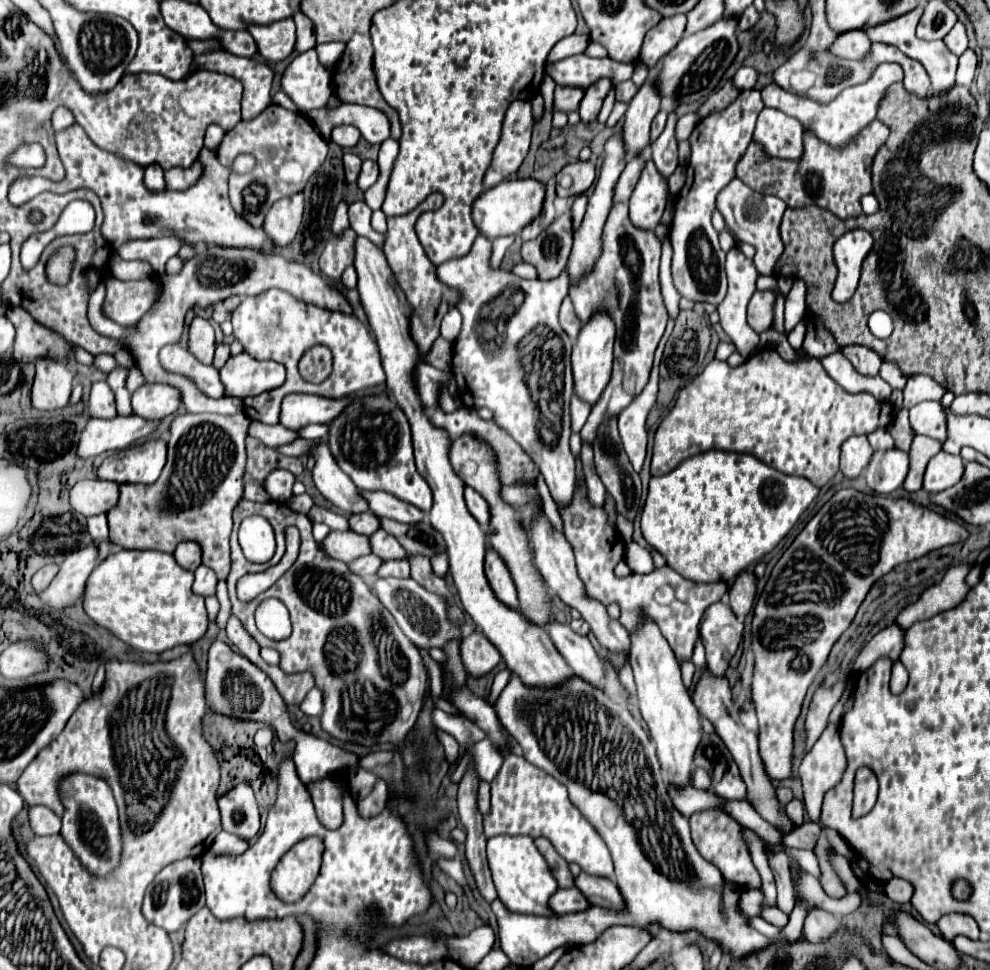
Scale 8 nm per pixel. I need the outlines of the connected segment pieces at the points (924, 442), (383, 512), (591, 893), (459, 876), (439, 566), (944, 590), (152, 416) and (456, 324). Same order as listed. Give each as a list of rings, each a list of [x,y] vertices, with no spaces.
[[[915,436],[911,450],[909,450],[909,474],[903,482],[903,488],[907,492],[917,492],[921,488],[921,478],[925,472],[925,466],[929,458],[933,458],[941,450],[941,444],[933,438]]]
[[[363,492],[365,500],[369,502],[369,510],[377,516],[383,518],[391,518],[403,524],[419,524],[423,522],[425,514],[421,510],[417,510],[415,506],[401,502],[399,498],[393,498],[391,494],[385,492]]]
[[[581,872],[575,878],[575,886],[593,902],[593,906],[607,908],[607,910],[623,910],[625,898],[619,890],[619,886],[609,878],[597,878]]]
[[[455,856],[455,858],[451,858],[451,860],[445,860],[445,858],[439,858],[439,862],[437,862],[439,866],[441,866],[441,870],[445,870],[457,884],[461,884],[463,888],[467,886],[467,880],[465,880],[465,874],[463,874],[463,864],[461,864],[461,860]]]
[[[441,554],[441,558],[435,558],[431,560],[431,566],[433,566],[433,572],[439,576],[439,578],[445,578],[447,572],[449,572],[449,564],[447,564],[447,554]]]
[[[959,564],[959,566],[951,566],[945,574],[945,578],[927,588],[917,602],[913,602],[911,606],[907,606],[899,616],[897,616],[897,624],[901,624],[903,628],[909,628],[913,626],[915,622],[921,622],[921,620],[927,620],[943,610],[949,610],[949,608],[955,608],[959,606],[967,594],[969,594],[969,584],[965,582],[967,578],[967,572],[969,572],[969,566],[967,564]]]
[[[143,384],[131,396],[133,412],[147,420],[161,420],[181,406],[181,392],[169,384]]]
[[[457,308],[449,310],[445,316],[443,316],[443,322],[441,322],[441,336],[449,342],[453,342],[457,338],[461,330],[461,314]]]

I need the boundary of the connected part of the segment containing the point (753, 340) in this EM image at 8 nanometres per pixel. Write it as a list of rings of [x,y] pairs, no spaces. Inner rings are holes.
[[[731,248],[727,252],[727,264],[725,264],[725,272],[727,272],[727,280],[729,280],[729,290],[727,290],[727,296],[725,300],[717,306],[719,310],[719,322],[721,322],[721,328],[725,330],[725,334],[733,340],[733,344],[737,346],[737,352],[743,356],[743,358],[749,358],[749,354],[753,354],[755,350],[760,350],[762,344],[760,337],[755,334],[747,322],[745,322],[745,310],[747,310],[747,304],[755,292],[755,282],[757,282],[757,268],[753,266],[753,260],[747,260],[737,248]]]

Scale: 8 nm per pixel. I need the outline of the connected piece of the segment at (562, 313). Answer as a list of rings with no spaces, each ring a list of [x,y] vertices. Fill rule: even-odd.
[[[565,298],[563,304],[561,304],[561,310],[559,310],[559,324],[561,324],[561,328],[567,332],[567,336],[575,342],[575,340],[577,340],[577,334],[579,334],[579,330],[581,330],[581,322],[577,322],[569,298]]]

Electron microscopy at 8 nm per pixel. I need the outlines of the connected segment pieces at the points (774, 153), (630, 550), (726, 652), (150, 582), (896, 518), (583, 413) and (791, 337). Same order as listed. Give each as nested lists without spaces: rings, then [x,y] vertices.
[[[763,108],[761,110],[761,114],[757,118],[755,132],[753,132],[753,142],[763,148],[763,154],[767,158],[797,162],[803,156],[803,130],[801,130],[801,124],[795,118],[789,118],[789,116],[781,114],[779,110],[773,110],[773,108]]]
[[[634,541],[626,546],[626,563],[633,573],[648,574],[654,569],[650,552]]]
[[[715,602],[703,614],[699,636],[705,646],[709,670],[717,676],[723,676],[741,642],[743,624],[737,620],[737,616],[733,616],[727,604]]]
[[[119,550],[117,554],[107,556],[89,576],[83,608],[95,624],[107,628],[111,634],[115,634],[131,648],[159,654],[181,644],[191,646],[207,632],[209,618],[207,618],[205,602],[203,596],[193,594],[191,584],[193,584],[193,572],[181,568],[171,554],[153,552],[153,550]]]
[[[839,490],[785,550],[773,568],[769,588],[763,588],[755,604],[751,640],[751,650],[755,654],[755,676],[751,692],[759,718],[759,754],[765,762],[767,774],[773,780],[785,780],[793,776],[793,726],[801,714],[805,692],[815,680],[815,674],[823,668],[833,644],[853,622],[871,586],[883,578],[885,572],[891,572],[903,562],[917,560],[943,546],[964,542],[969,536],[965,527],[961,520],[943,518],[931,510],[915,506],[905,498],[893,500],[857,490]]]
[[[577,398],[571,400],[571,430],[577,434],[581,430],[581,426],[587,422],[589,416],[589,406],[585,406],[585,402],[577,402]]]
[[[799,322],[789,334],[787,334],[787,340],[793,348],[799,348],[803,344],[803,338],[805,338],[805,322]]]

